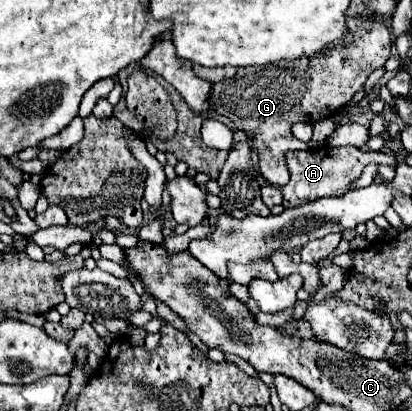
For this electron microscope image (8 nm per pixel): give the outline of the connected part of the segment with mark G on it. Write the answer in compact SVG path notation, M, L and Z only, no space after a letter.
M353 17L347 23L349 27L349 39L337 45L331 45L327 53L317 53L317 57L301 57L301 61L281 63L281 65L267 65L267 67L241 67L233 77L213 83L209 93L209 105L219 115L231 119L237 129L241 129L249 139L251 145L259 151L259 173L271 183L271 185L287 185L289 181L289 169L285 163L285 137L291 139L291 125L297 121L303 123L317 123L321 119L331 117L341 107L345 107L353 95L365 85L367 77L385 65L391 51L391 35L383 21L373 17Z

